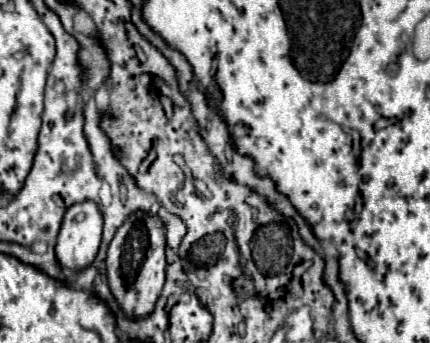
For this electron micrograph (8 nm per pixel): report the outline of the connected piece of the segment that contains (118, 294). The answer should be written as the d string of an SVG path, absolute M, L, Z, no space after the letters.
M134 212L112 238L106 258L106 278L114 300L128 318L138 320L152 314L164 286L164 248L164 228L158 226L158 218L154 214L144 212Z

